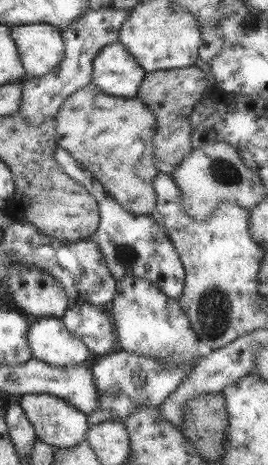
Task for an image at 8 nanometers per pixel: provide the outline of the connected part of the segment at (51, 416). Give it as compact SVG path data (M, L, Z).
M25 394L21 395L19 405L29 423L35 428L37 438L54 448L74 448L83 442L89 431L87 415L80 412L73 404L56 396Z

